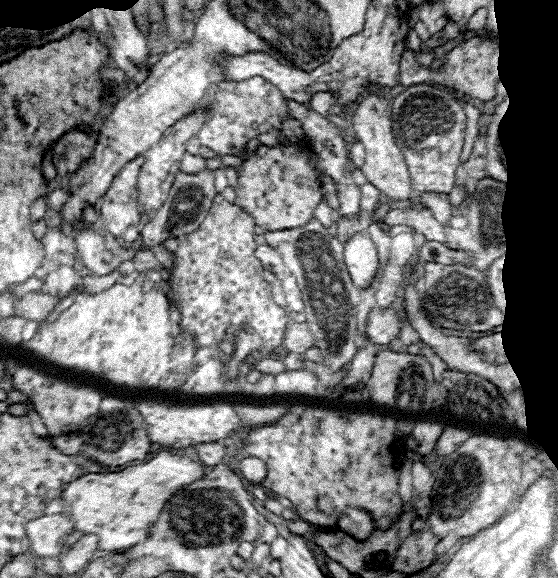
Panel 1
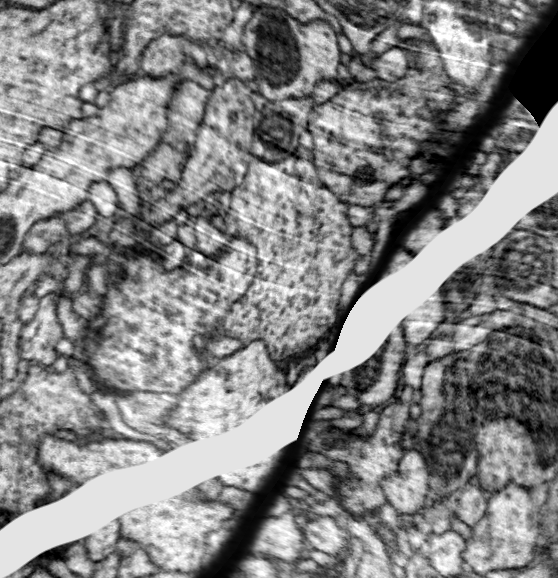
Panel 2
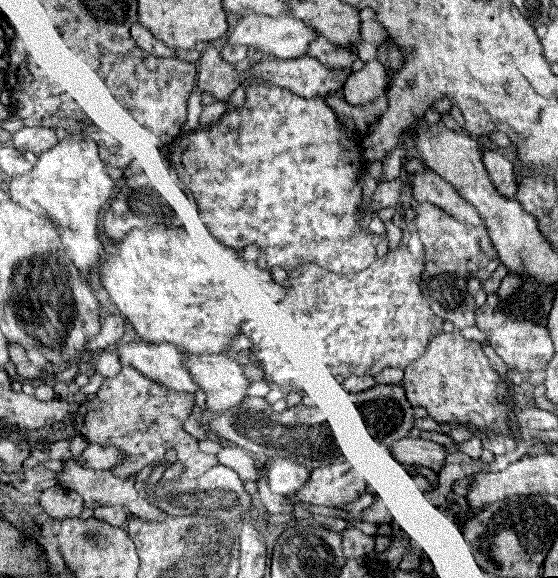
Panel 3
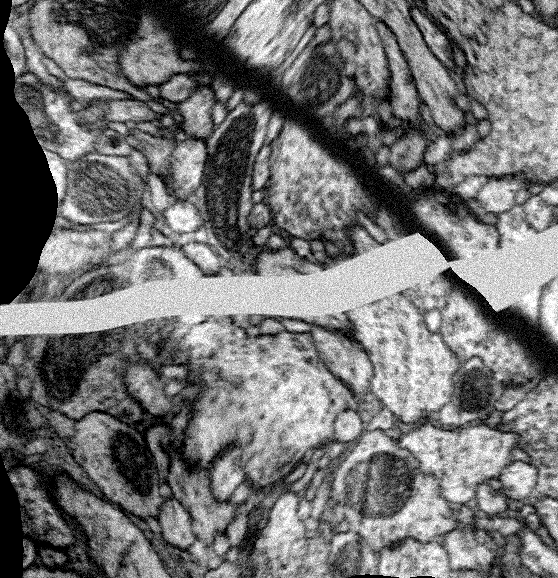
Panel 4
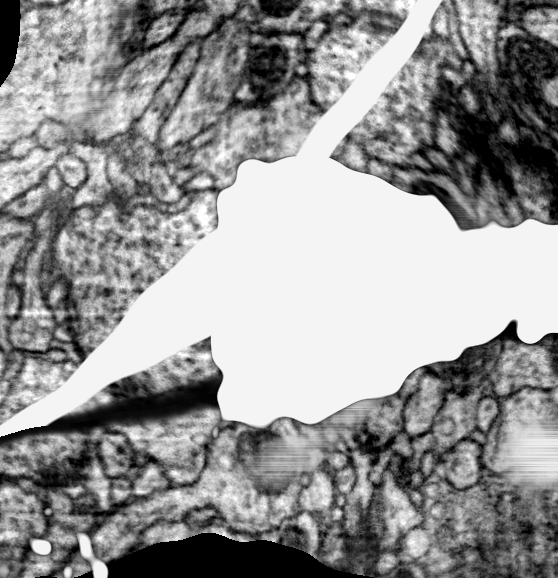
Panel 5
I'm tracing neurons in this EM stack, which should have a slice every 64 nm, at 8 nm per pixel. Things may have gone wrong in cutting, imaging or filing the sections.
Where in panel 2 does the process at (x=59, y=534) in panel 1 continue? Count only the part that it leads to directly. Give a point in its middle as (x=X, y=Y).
(x=100, y=537)

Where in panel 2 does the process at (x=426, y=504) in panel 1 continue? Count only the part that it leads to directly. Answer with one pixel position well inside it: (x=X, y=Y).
(x=473, y=503)

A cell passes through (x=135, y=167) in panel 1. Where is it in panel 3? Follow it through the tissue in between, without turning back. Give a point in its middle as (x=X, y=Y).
(x=429, y=187)

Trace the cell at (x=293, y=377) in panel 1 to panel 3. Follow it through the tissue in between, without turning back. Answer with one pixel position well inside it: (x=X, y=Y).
(x=220, y=378)

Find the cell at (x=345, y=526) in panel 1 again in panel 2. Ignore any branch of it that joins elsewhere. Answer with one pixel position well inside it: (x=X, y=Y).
(x=405, y=493)

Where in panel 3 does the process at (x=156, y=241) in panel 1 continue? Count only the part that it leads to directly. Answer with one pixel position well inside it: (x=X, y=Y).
(x=448, y=297)

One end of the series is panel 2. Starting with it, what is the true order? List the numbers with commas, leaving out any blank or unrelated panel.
2, 5, 3, 4, 1

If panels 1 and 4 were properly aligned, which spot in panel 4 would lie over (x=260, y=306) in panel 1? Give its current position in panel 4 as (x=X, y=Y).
(x=289, y=172)

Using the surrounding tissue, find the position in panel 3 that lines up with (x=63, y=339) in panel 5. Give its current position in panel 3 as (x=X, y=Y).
(x=208, y=114)

